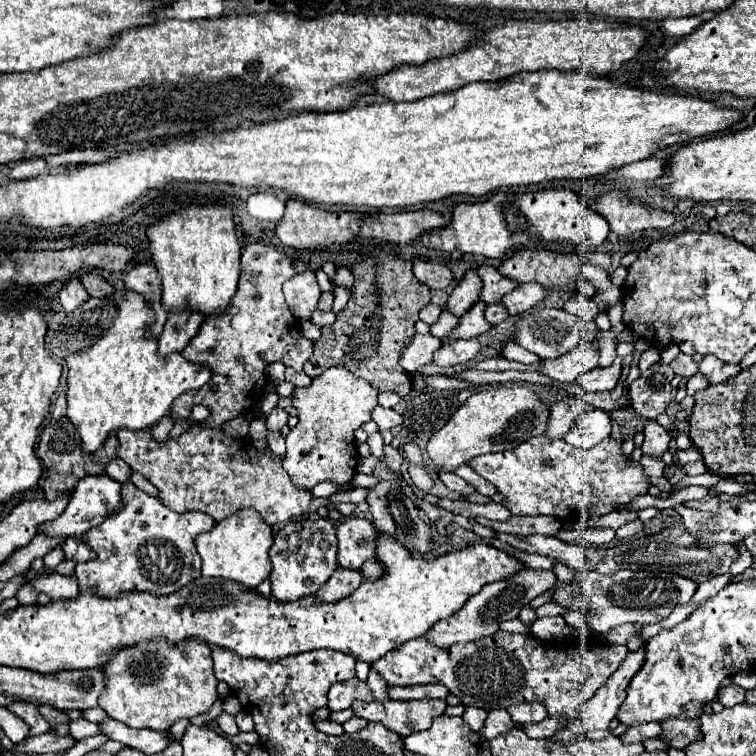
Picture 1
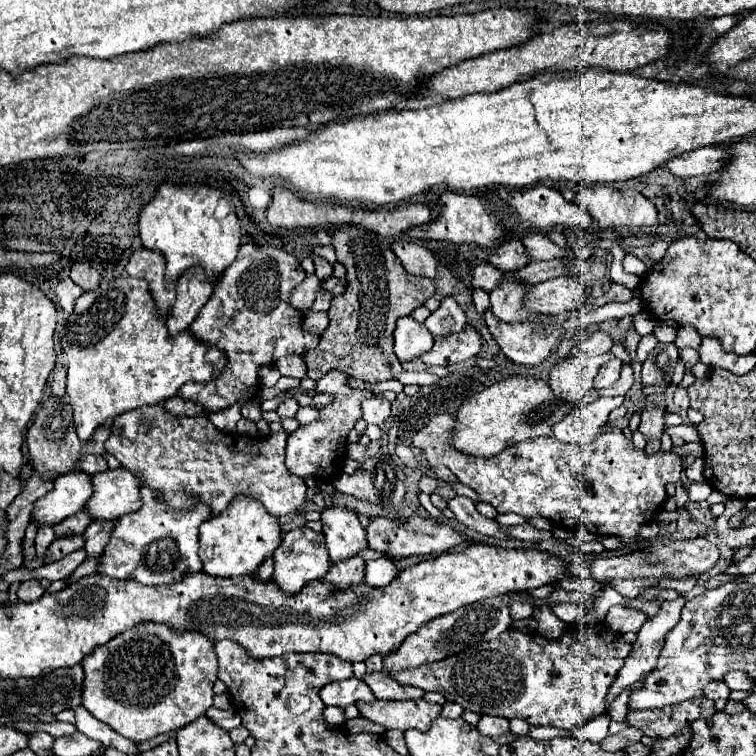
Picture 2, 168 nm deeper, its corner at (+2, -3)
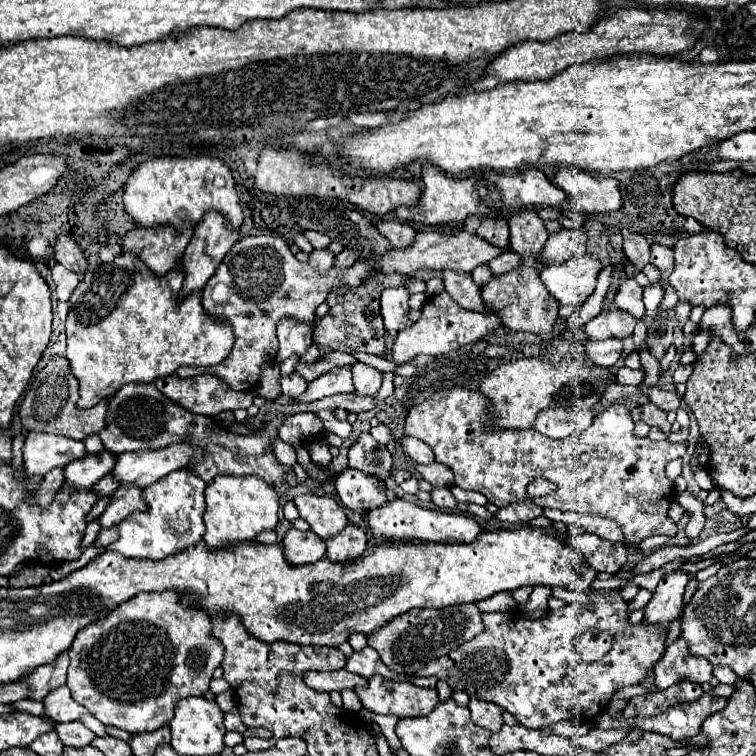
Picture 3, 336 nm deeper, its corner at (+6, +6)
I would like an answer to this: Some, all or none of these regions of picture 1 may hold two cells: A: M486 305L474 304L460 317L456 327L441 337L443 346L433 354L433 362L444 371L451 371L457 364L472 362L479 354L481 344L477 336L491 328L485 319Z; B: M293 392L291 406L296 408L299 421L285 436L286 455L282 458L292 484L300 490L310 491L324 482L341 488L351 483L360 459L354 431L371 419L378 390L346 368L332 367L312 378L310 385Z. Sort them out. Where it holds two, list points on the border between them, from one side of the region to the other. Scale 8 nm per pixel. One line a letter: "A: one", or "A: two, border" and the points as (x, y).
A: two, border (476, 338), (461, 338), (443, 343)
B: one

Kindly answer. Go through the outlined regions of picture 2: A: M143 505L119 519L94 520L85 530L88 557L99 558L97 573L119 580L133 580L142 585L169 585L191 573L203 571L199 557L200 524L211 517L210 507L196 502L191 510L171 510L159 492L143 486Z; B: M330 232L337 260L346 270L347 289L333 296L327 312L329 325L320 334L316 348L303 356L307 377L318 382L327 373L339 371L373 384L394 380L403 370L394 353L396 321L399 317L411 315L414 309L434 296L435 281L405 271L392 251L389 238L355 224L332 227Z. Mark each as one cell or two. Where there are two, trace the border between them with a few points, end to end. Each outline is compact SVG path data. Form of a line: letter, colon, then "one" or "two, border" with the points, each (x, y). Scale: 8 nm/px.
A: two, border (119, 519), (115, 523), (101, 555), (98, 557)
B: one

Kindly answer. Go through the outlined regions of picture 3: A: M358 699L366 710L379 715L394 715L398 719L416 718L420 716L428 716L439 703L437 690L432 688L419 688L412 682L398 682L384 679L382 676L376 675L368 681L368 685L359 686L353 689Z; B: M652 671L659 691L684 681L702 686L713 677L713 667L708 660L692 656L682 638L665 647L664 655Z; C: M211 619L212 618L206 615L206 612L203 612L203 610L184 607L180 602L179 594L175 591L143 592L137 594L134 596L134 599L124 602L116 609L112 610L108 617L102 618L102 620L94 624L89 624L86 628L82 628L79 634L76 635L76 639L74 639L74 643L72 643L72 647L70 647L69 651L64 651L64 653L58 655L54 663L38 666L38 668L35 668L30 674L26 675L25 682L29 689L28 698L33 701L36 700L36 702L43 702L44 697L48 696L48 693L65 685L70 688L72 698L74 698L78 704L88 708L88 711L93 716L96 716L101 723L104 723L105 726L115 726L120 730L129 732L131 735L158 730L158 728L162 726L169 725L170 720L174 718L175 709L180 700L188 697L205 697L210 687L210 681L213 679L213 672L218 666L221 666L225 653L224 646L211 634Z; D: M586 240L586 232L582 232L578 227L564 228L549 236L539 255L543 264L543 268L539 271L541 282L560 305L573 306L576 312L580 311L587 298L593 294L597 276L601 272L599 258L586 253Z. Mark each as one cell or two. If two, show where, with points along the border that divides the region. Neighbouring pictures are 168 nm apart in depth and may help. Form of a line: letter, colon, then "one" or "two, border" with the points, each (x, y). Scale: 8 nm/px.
A: one
B: one
C: two, border (68, 651), (69, 660), (65, 685)
D: two, border (585, 253), (569, 257), (561, 263), (543, 267)

